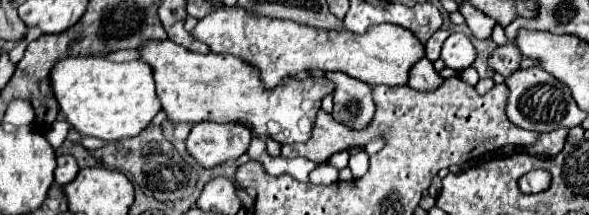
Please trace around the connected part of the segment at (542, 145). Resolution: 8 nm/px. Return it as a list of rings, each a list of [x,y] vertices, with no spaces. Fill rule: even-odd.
[[[565,127],[545,133],[545,135],[541,135],[541,139],[537,139],[535,145],[529,147],[529,153],[537,155],[537,157],[545,157],[545,159],[557,157],[563,151],[567,135],[569,135],[569,129],[565,129]]]

